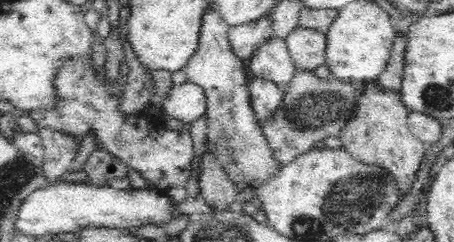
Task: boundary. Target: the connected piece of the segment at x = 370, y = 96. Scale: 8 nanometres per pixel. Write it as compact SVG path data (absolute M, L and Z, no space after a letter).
M369 88L364 93L364 100L359 105L358 114L355 114L350 124L347 124L340 137L342 147L356 160L362 161L367 165L379 166L383 171L393 176L395 186L397 186L397 204L400 201L403 203L403 199L413 191L413 183L417 181L417 173L419 173L421 161L423 161L423 156L428 150L428 145L418 137L415 137L415 134L409 129L408 117L410 112L405 106L405 102L403 102L401 93L395 93L391 90L377 92L377 90Z

